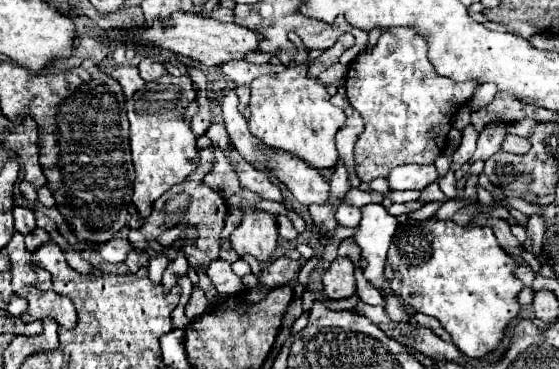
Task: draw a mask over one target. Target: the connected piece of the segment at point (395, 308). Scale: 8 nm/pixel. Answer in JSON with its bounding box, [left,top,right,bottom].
[385,294,409,322]

